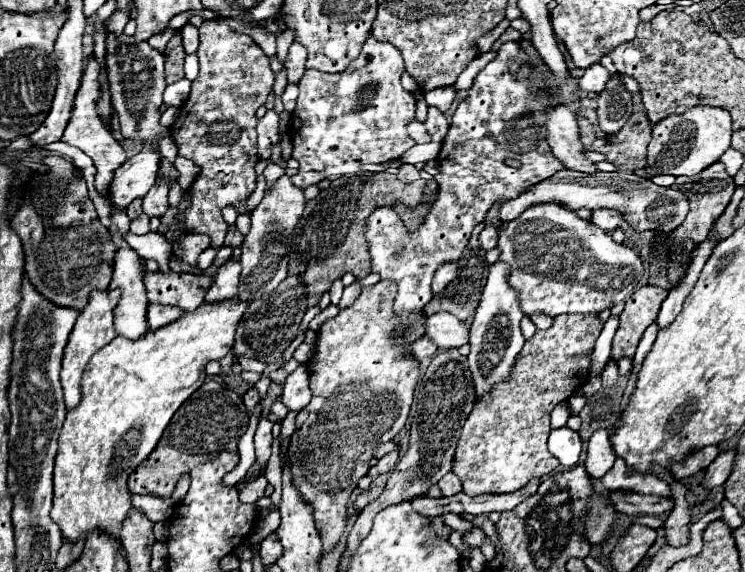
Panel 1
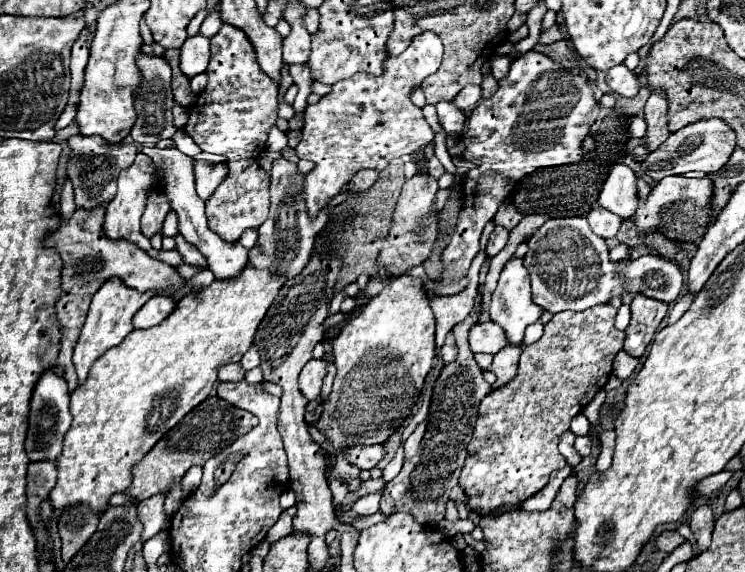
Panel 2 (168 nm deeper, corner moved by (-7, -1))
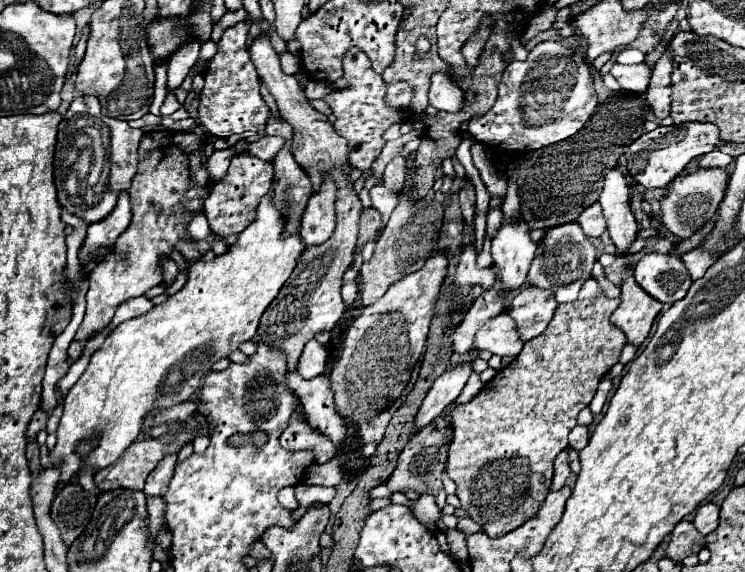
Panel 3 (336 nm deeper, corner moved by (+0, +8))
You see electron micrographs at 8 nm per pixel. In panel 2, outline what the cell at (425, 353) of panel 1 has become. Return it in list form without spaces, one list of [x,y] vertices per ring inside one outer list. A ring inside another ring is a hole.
[[[448,333],[444,345],[440,347],[440,357],[444,359],[444,363],[450,363],[456,359],[456,345],[454,345],[454,335]]]

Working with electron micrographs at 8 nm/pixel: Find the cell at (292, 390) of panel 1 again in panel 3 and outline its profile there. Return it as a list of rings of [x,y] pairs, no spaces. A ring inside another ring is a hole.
[[[309,340],[305,344],[305,350],[299,358],[299,364],[297,364],[297,372],[303,376],[303,378],[315,378],[319,374],[325,372],[325,364],[327,364],[327,348],[321,346],[317,340]]]

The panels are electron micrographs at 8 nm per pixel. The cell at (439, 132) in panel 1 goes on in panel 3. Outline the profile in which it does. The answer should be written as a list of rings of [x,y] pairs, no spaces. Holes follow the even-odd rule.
[[[433,74],[429,88],[429,104],[437,110],[457,112],[463,104],[463,94],[457,84],[447,74]]]

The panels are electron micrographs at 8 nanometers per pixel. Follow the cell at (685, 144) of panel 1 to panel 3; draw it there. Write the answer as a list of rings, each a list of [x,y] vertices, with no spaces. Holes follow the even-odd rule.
[[[709,122],[659,126],[651,132],[641,134],[637,140],[633,140],[633,144],[629,144],[629,148],[625,150],[627,170],[635,178],[635,182],[645,188],[665,188],[673,178],[677,178],[685,170],[685,166],[691,160],[715,150],[717,142],[719,142],[719,130]]]

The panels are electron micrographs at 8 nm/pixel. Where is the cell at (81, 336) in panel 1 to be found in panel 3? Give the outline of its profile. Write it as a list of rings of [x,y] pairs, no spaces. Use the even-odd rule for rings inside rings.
[[[157,130],[157,132],[147,132],[143,134],[141,146],[139,146],[139,170],[133,178],[131,190],[129,190],[129,198],[131,198],[131,224],[129,228],[119,236],[117,244],[113,246],[113,250],[109,252],[109,256],[105,256],[97,268],[93,270],[93,274],[89,274],[89,292],[87,292],[87,312],[85,318],[69,346],[69,360],[75,362],[87,340],[101,332],[113,318],[117,306],[133,296],[143,296],[149,288],[157,286],[163,282],[163,272],[159,262],[167,256],[171,256],[173,250],[181,252],[181,256],[187,262],[197,262],[201,258],[201,254],[197,252],[197,248],[193,246],[195,240],[189,236],[189,232],[185,232],[185,212],[203,212],[203,198],[209,194],[211,188],[211,180],[209,180],[209,172],[203,164],[203,158],[209,158],[215,152],[213,142],[207,134],[197,134],[197,132],[179,132],[179,130]]]

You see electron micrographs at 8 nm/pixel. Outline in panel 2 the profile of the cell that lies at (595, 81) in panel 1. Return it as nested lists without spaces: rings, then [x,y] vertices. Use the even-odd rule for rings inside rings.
[[[624,65],[612,67],[606,73],[606,83],[616,95],[622,95],[622,97],[634,97],[638,93],[638,87],[640,87],[638,77],[630,69],[626,69]]]

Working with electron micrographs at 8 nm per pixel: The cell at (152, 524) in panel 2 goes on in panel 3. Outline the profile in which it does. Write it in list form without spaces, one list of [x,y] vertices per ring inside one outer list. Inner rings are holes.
[[[177,454],[165,456],[165,460],[161,460],[161,464],[157,464],[157,468],[149,474],[143,492],[147,496],[161,496],[161,492],[167,490],[169,480],[173,478],[175,466],[177,466]]]

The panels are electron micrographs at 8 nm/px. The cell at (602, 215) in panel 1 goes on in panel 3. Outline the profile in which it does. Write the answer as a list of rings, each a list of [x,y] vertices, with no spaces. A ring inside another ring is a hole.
[[[593,204],[587,210],[581,212],[581,216],[577,218],[577,224],[581,224],[585,236],[589,238],[599,238],[605,232],[605,218],[603,218],[603,210],[601,204]]]

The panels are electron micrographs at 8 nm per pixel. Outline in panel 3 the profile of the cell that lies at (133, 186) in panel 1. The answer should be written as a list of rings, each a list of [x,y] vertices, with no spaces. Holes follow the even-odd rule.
[[[121,192],[115,210],[101,222],[95,222],[87,230],[87,238],[79,250],[79,262],[89,264],[89,256],[93,252],[99,252],[101,248],[113,248],[117,242],[117,236],[127,229],[131,223],[132,212],[129,206],[129,194]]]

